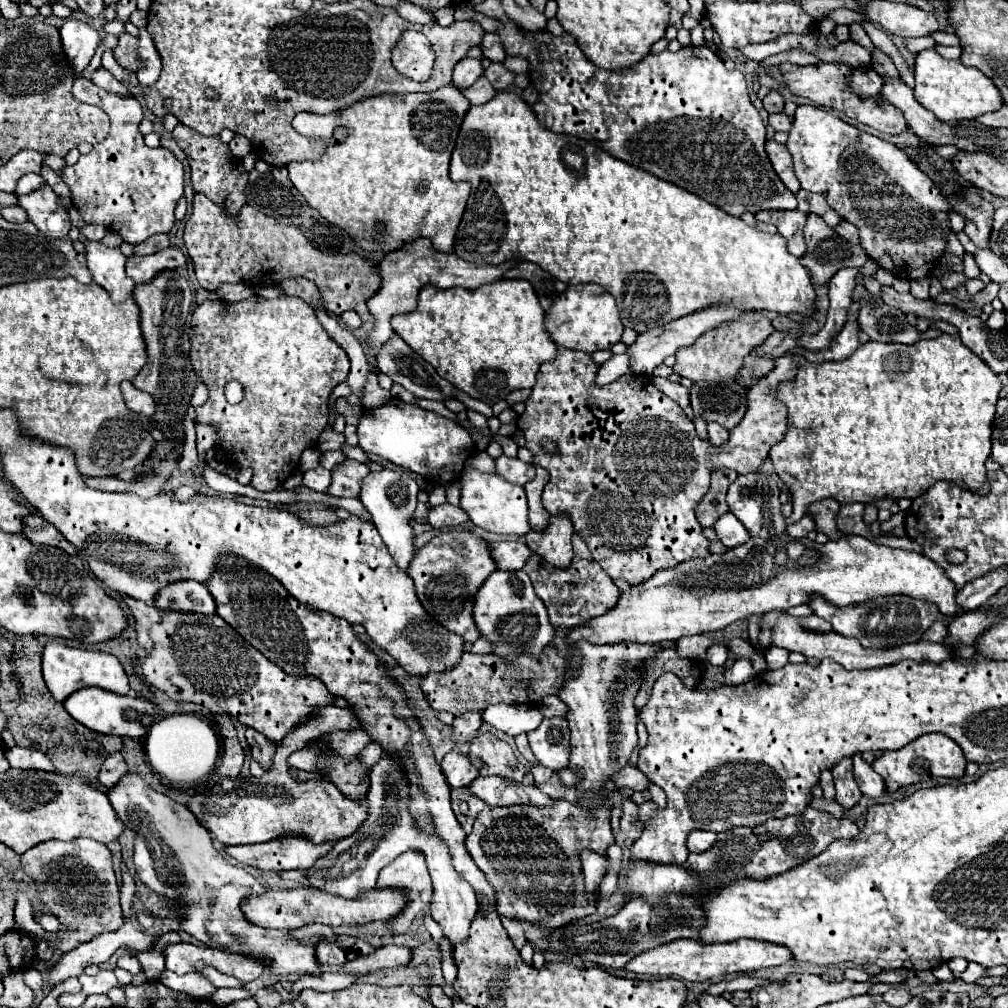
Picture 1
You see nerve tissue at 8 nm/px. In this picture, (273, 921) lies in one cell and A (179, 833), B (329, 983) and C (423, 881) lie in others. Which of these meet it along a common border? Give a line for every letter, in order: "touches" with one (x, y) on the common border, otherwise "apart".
A: touches (256, 924)
B: apart
C: touches (398, 889)

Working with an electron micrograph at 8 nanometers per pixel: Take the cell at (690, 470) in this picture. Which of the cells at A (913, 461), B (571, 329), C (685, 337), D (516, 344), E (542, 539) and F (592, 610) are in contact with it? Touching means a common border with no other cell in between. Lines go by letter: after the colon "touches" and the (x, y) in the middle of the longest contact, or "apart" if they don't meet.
A: touches (793, 379)
B: touches (574, 349)
C: touches (642, 374)
D: touches (540, 366)
E: touches (569, 520)
F: touches (592, 556)

